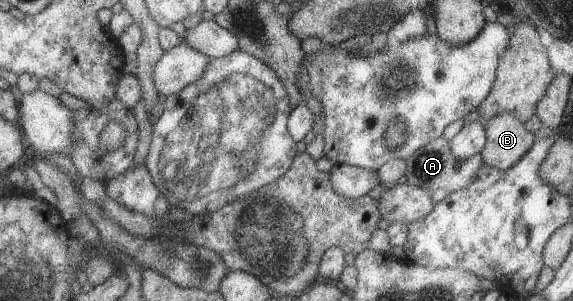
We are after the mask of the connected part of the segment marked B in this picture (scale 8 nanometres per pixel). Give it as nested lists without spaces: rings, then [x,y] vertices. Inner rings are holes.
[[[504,111],[483,121],[486,129],[486,145],[481,154],[490,167],[506,170],[516,165],[520,158],[532,149],[537,137],[512,111]]]

